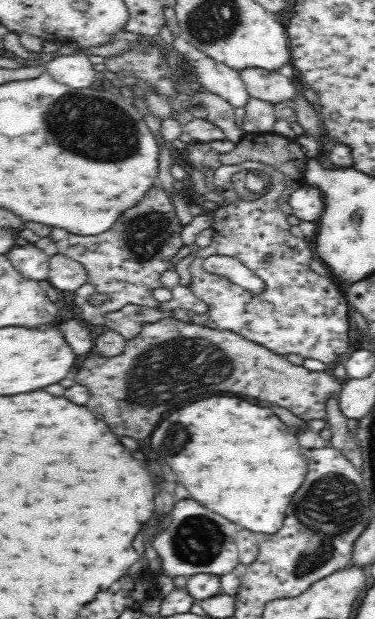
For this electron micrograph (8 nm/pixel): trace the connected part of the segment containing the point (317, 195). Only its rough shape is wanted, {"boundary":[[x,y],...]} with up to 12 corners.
{"boundary":[[304,183],[290,195],[293,215],[311,222],[322,215],[322,190]]}

